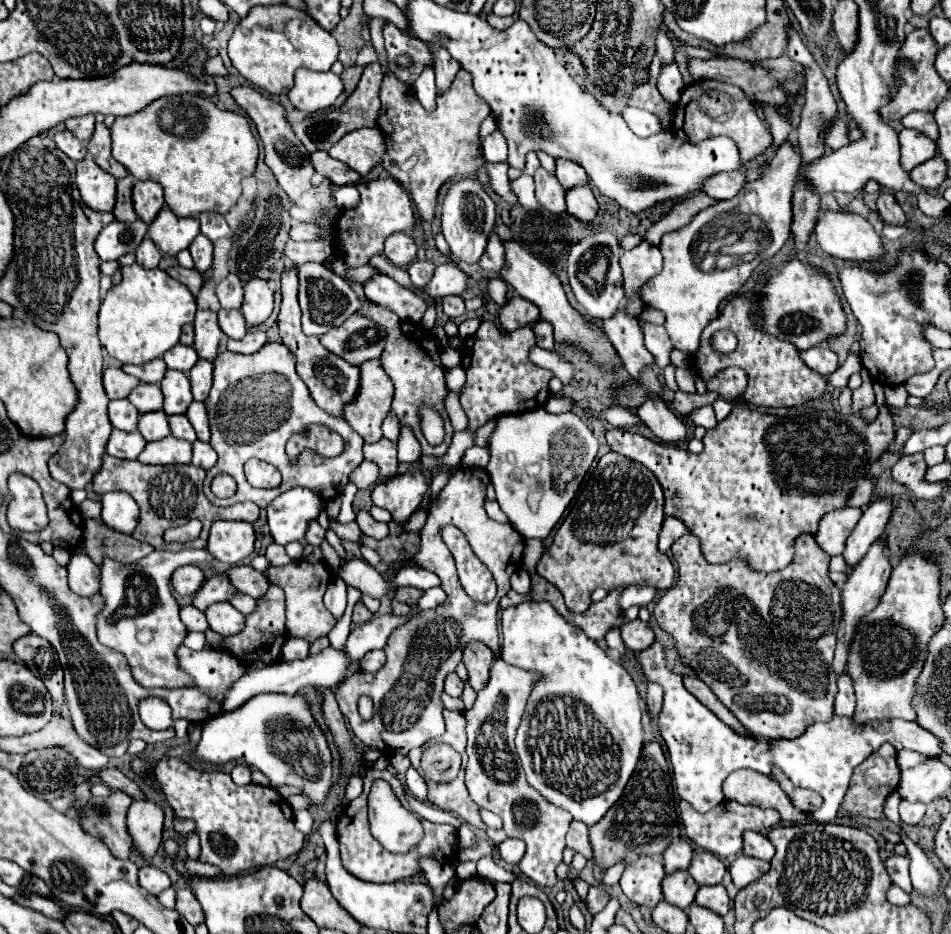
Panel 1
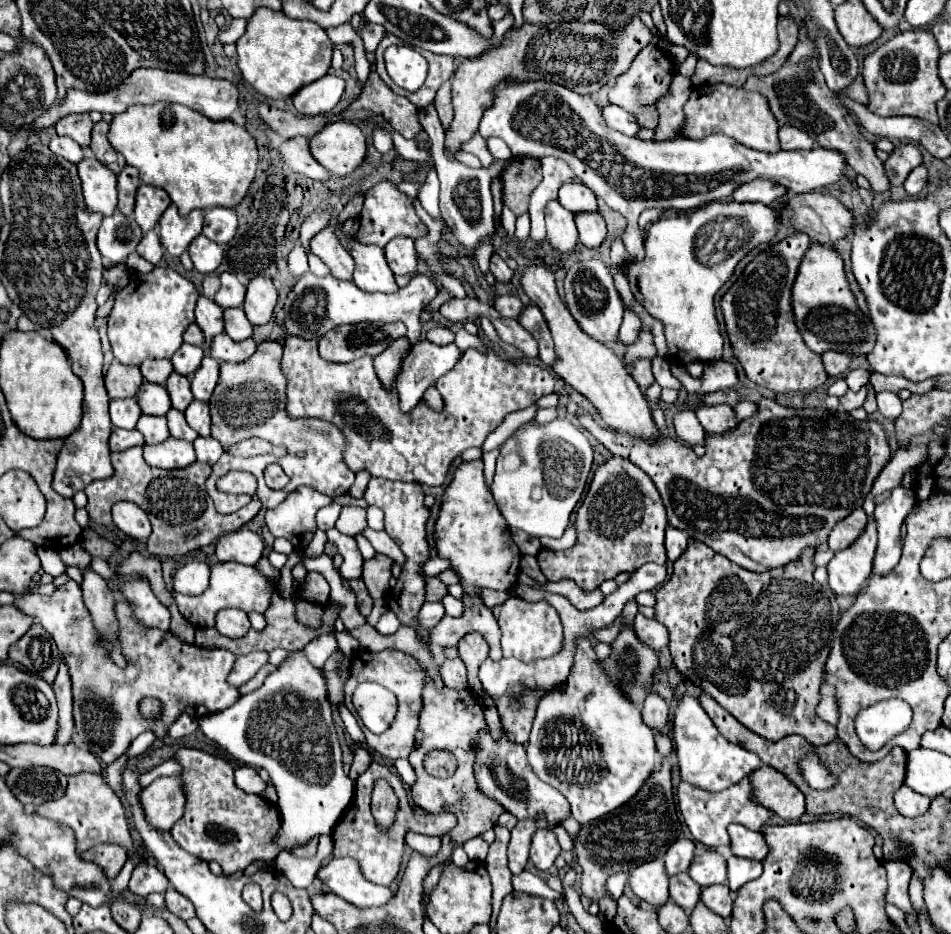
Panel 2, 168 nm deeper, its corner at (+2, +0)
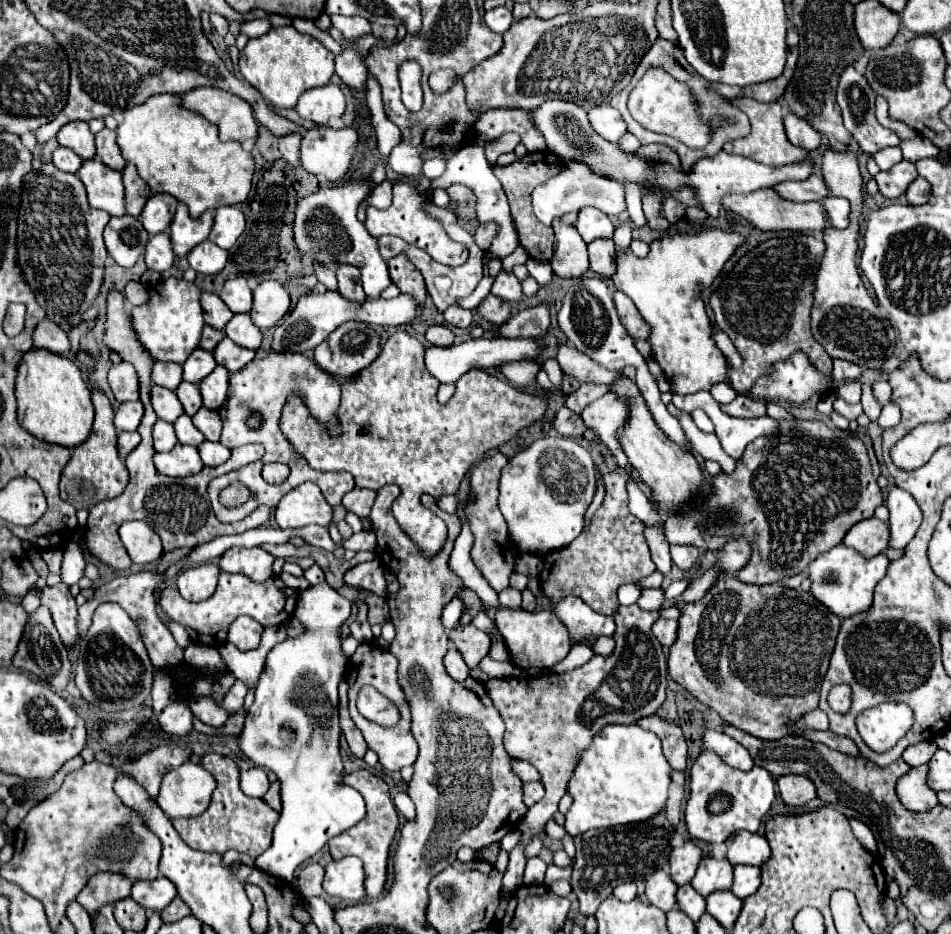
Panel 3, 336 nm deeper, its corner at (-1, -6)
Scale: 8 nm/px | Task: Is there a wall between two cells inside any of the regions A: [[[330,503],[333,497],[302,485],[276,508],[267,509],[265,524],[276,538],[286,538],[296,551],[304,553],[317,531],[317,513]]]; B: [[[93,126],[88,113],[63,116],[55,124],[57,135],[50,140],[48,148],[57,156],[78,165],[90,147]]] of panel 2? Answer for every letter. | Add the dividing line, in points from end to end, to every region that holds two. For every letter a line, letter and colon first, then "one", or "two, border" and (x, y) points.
A: one
B: two, border (57, 135), (71, 137), (84, 151)

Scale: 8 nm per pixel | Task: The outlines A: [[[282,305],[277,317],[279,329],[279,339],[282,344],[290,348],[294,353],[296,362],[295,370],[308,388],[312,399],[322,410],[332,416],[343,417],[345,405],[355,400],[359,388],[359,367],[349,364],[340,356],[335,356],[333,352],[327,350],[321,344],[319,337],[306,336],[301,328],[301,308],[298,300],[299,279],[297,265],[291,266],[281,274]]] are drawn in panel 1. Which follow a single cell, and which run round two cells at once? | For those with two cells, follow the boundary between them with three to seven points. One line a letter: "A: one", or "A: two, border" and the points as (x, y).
A: one

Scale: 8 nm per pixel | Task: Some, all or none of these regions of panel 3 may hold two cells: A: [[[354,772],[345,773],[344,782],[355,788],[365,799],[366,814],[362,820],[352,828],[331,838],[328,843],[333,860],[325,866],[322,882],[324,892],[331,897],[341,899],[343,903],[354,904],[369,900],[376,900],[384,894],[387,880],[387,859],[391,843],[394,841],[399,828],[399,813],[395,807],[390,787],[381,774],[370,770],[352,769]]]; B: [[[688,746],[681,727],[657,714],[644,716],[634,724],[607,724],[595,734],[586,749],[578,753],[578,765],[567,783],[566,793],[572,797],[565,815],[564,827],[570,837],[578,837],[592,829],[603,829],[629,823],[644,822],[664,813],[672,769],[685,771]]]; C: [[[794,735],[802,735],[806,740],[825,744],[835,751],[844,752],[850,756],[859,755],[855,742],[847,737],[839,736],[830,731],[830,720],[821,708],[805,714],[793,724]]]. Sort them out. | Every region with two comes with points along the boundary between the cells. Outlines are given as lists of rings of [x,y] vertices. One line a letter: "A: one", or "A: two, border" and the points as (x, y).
A: two, border (333, 859), (355, 855), (361, 861), (364, 871), (363, 884), (366, 898)
B: two, border (636, 723), (656, 735), (661, 742), (662, 753), (671, 769)
C: two, border (829, 731), (807, 728), (801, 734)

